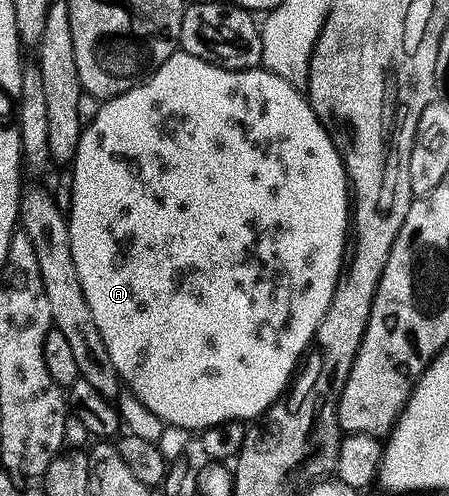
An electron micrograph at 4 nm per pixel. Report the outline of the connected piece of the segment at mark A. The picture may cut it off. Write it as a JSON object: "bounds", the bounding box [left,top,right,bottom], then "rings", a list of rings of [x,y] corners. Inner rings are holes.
{"bounds":[67,53,351,433],"rings":[[[178,53],[169,58],[154,75],[149,76],[140,87],[131,89],[119,97],[102,102],[101,115],[88,124],[81,132],[81,144],[77,156],[71,164],[73,170],[73,208],[67,211],[71,253],[74,254],[75,269],[78,270],[79,281],[82,282],[83,294],[87,305],[91,307],[91,314],[102,334],[103,342],[107,347],[111,361],[118,370],[122,384],[138,397],[155,416],[171,427],[182,427],[190,433],[204,433],[211,427],[224,427],[227,423],[241,423],[257,421],[278,400],[290,390],[299,368],[302,366],[307,352],[314,346],[317,330],[327,317],[327,309],[331,309],[331,301],[335,297],[337,282],[341,280],[343,264],[347,258],[347,240],[351,235],[351,184],[345,173],[345,163],[341,159],[329,130],[315,117],[313,107],[308,98],[298,88],[291,86],[287,81],[275,77],[270,71],[258,69],[256,71],[228,71],[222,67],[211,65],[199,57],[191,57]]]}

